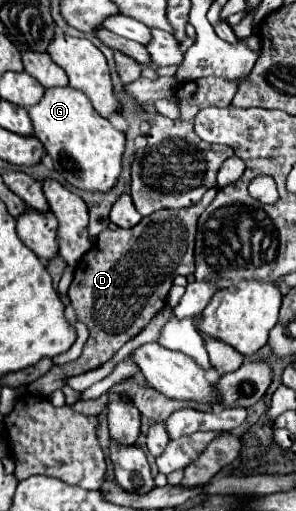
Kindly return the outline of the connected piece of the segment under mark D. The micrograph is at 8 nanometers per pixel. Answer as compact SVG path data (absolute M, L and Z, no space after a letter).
M209 188L205 196L189 208L157 210L133 228L103 230L99 234L97 244L77 262L69 288L71 306L75 308L77 320L87 326L89 338L77 360L53 366L45 376L31 382L31 394L47 398L51 392L65 386L63 380L67 376L77 376L101 366L149 324L149 320L165 306L173 278L179 274L193 274L197 220L207 204L213 202L217 190L219 188Z

